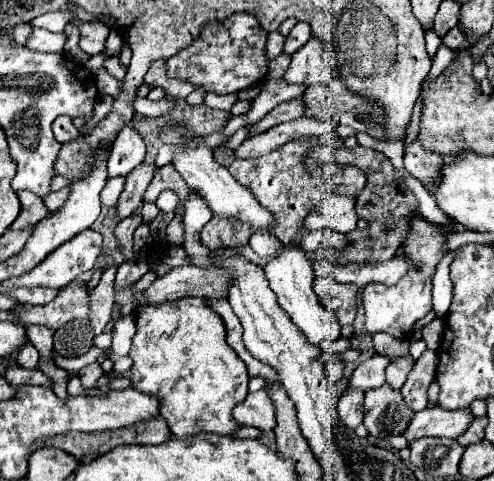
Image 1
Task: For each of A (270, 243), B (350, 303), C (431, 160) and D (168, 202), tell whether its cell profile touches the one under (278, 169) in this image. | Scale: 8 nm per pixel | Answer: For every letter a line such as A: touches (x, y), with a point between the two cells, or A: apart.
A: touches (277, 238)
B: apart
C: apart
D: apart

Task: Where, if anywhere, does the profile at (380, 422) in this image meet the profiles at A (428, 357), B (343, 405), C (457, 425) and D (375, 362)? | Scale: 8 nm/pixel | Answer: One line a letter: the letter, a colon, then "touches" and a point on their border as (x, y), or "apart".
A: touches (404, 401)
B: touches (363, 406)
C: touches (408, 423)
D: touches (375, 387)

